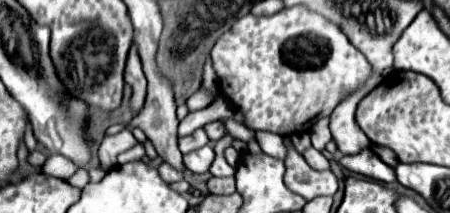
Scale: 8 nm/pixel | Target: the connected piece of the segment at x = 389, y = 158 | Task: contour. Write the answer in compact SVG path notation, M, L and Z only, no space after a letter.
M372 145L372 149L374 149L374 153L378 153L378 157L380 157L386 165L390 165L390 167L396 167L396 165L398 165L398 159L396 159L396 155L394 155L390 149L378 147L378 145Z

